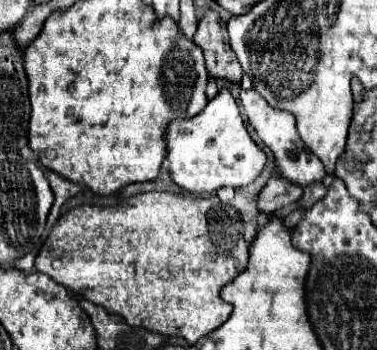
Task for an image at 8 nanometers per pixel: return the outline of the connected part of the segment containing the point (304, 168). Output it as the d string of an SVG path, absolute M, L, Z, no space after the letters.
M254 88L252 90L242 90L240 92L240 100L242 100L242 106L246 110L246 116L250 120L250 124L254 126L256 134L260 136L260 140L274 152L276 156L276 166L278 166L278 172L288 178L290 182L298 184L298 186L306 186L314 180L324 180L326 178L326 168L322 164L322 160L314 154L310 154L308 146L302 142L302 138L298 136L298 130L296 130L296 118L294 114L286 112L286 110L276 110L272 108Z

